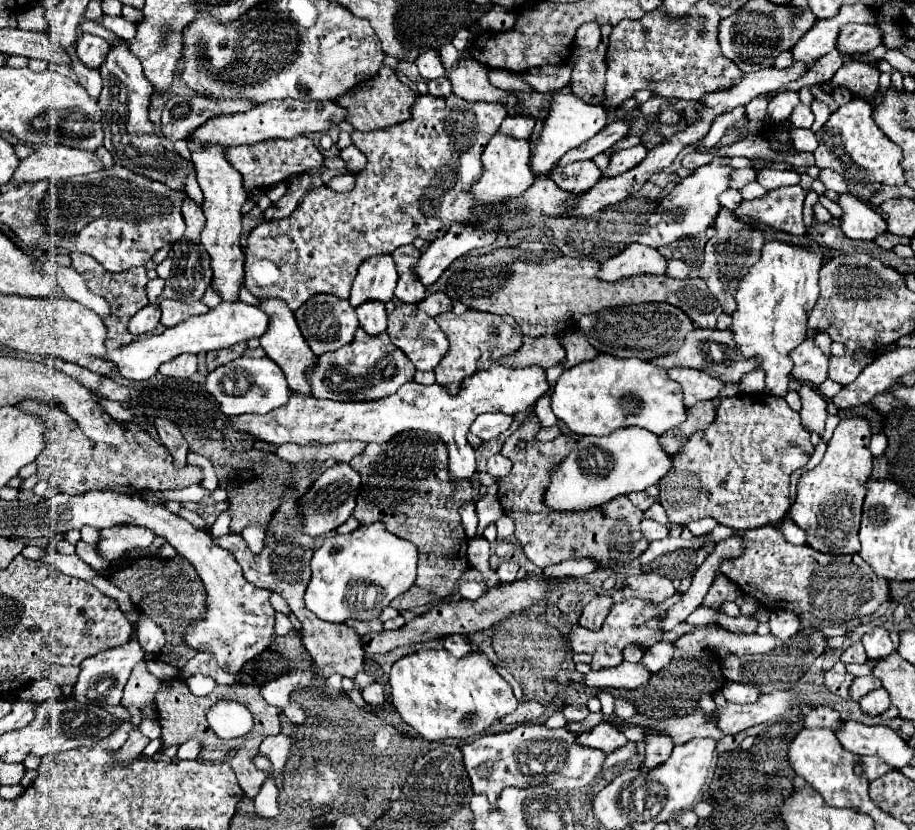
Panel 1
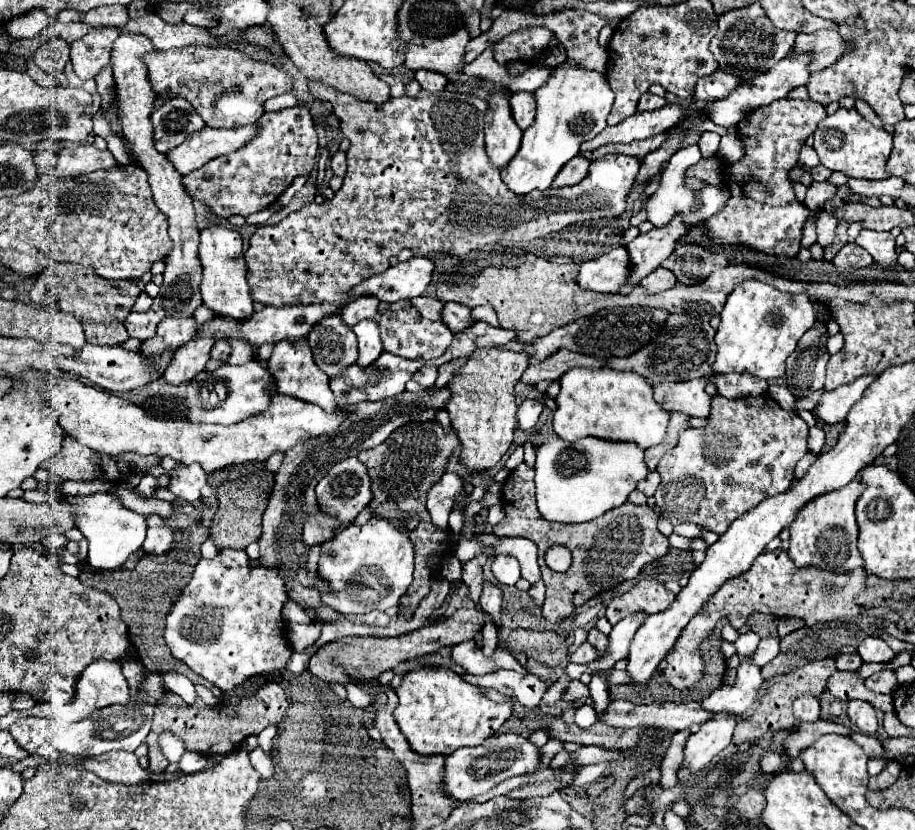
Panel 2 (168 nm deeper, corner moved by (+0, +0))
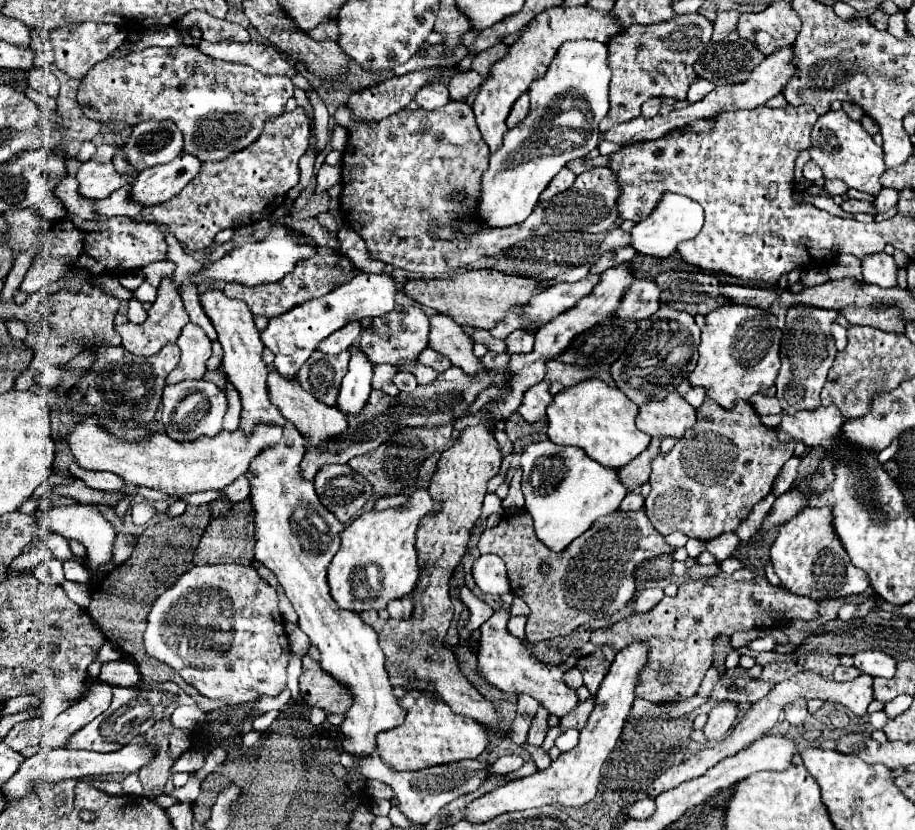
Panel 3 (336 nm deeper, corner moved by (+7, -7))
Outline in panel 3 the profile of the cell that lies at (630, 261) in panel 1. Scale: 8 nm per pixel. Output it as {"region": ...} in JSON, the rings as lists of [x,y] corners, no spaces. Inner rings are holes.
{"region":[[[590,273],[576,283],[556,283],[554,287],[534,295],[526,305],[510,309],[510,313],[502,321],[498,321],[498,325],[490,329],[490,333],[498,339],[506,339],[516,329],[540,329],[544,323],[572,309],[582,297],[590,295],[594,285],[598,283],[598,277],[600,275]]]}

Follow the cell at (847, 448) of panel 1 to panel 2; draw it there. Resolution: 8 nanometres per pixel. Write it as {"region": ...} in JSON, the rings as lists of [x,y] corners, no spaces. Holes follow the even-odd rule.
{"region":[[[855,476],[847,486],[833,490],[829,494],[821,494],[819,498],[813,498],[813,502],[807,502],[797,512],[795,520],[791,522],[791,540],[789,540],[789,556],[797,566],[823,566],[829,570],[855,570],[863,566],[861,552],[857,548],[857,520],[855,520],[855,502],[861,496],[861,482],[859,476]]]}

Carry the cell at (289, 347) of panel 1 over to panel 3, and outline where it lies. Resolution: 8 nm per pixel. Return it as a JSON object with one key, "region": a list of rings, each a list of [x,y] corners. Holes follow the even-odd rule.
{"region":[[[270,371],[268,375],[268,389],[270,389],[270,401],[280,409],[282,417],[286,421],[292,421],[294,427],[310,439],[310,445],[312,447],[320,447],[328,441],[332,441],[334,437],[340,437],[342,433],[346,433],[348,429],[348,419],[342,417],[342,413],[338,413],[336,407],[328,407],[328,405],[322,405],[318,399],[310,397],[310,393],[306,393],[300,385],[298,385],[298,379],[294,381],[282,381],[278,377],[278,373]]]}

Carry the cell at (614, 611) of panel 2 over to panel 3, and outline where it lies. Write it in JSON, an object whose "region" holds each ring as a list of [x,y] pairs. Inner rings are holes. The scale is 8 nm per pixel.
{"region":[[[740,569],[730,575],[718,571],[712,577],[700,577],[700,579],[684,579],[684,583],[678,587],[676,597],[664,597],[652,611],[642,613],[642,615],[632,615],[616,623],[614,627],[608,629],[598,629],[592,631],[590,643],[604,647],[612,645],[614,651],[620,651],[628,647],[634,641],[644,641],[650,651],[648,651],[648,661],[646,667],[642,669],[638,677],[638,685],[634,689],[636,697],[646,699],[650,703],[680,703],[692,695],[696,695],[708,667],[712,665],[714,659],[714,639],[720,635],[732,635],[736,631],[750,631],[754,627],[772,627],[772,625],[782,625],[782,621],[792,621],[792,619],[804,619],[804,621],[816,621],[818,619],[818,601],[810,601],[808,597],[794,597],[792,593],[786,593],[786,589],[776,589],[772,587],[766,577],[758,575],[756,571]]]}

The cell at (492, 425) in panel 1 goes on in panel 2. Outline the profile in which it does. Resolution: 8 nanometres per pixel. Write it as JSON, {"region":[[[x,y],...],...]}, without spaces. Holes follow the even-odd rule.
{"region":[[[523,400],[517,408],[517,428],[521,430],[531,430],[537,420],[539,420],[539,414],[543,410],[543,404],[537,402],[537,400]]]}

